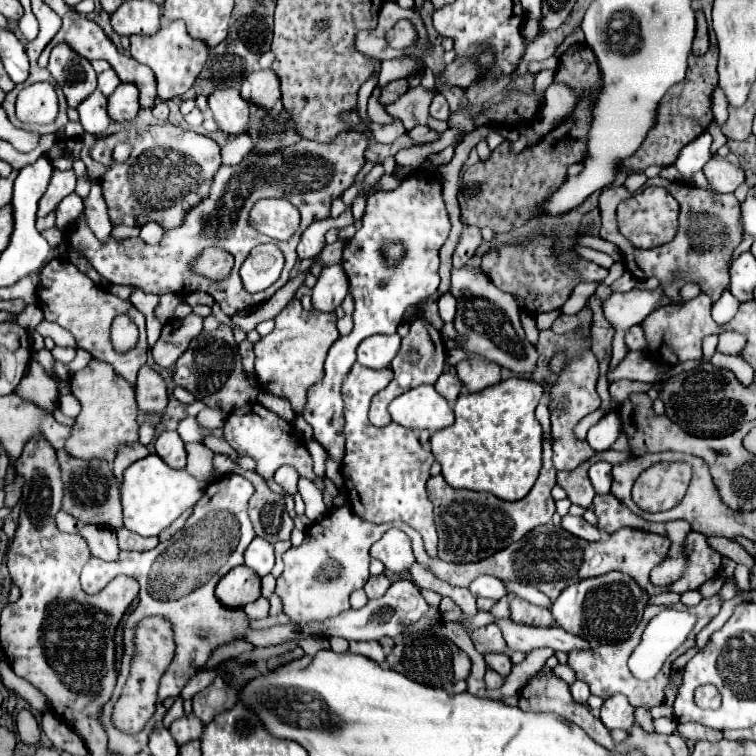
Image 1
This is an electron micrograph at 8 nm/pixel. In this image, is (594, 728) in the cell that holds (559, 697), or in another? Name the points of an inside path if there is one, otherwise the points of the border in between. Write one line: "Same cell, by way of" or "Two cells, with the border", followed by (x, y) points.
Same cell, by way of (588, 721)

